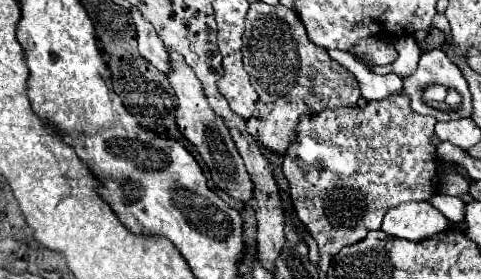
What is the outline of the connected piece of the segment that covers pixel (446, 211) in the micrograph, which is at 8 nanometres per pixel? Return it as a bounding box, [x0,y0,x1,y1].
[431,195,465,223]

